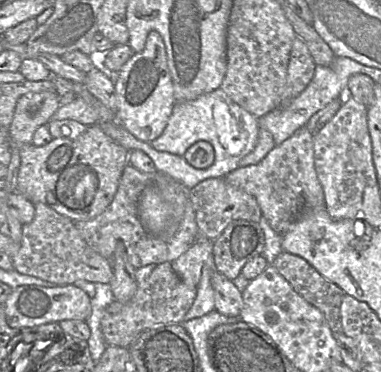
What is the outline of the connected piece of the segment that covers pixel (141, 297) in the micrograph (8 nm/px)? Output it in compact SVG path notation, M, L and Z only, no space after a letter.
M172 263L155 266L152 273L138 284L135 295L128 302L114 300L106 309L101 320L101 331L108 346L128 348L143 331L169 324L182 324L185 315L194 303L197 287L182 281L175 273Z

